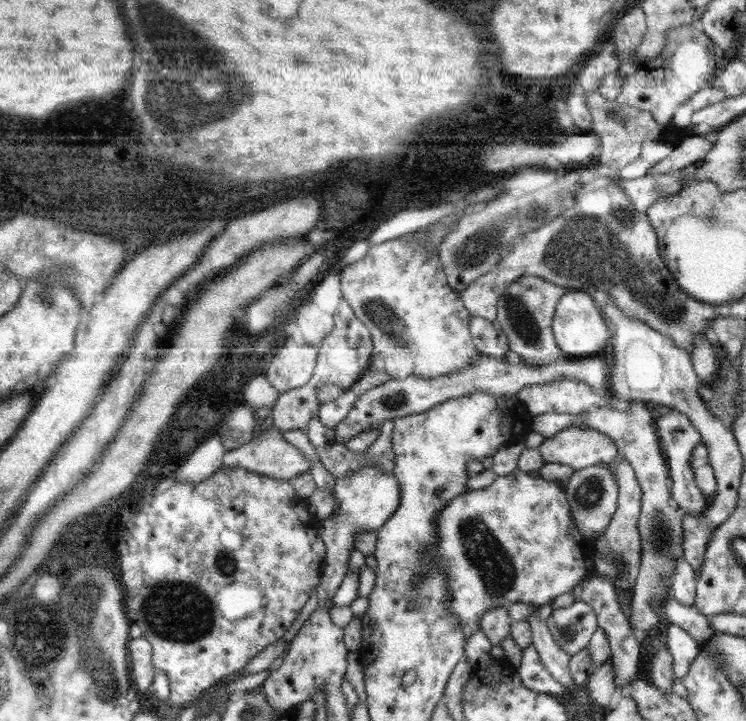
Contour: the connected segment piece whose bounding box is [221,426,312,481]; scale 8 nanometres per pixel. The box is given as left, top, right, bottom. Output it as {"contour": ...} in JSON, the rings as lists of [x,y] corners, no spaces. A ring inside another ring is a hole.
{"contour":[[[272,426],[270,429],[258,433],[242,446],[230,449],[224,455],[222,467],[241,467],[249,472],[254,472],[261,476],[268,476],[272,479],[293,481],[299,475],[310,472],[312,464],[305,460],[304,454],[296,446],[284,439],[282,431]]]}

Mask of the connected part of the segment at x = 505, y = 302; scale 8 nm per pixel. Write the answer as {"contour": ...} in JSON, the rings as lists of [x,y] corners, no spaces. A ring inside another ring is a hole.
{"contour":[[[522,275],[505,287],[497,300],[497,322],[508,336],[508,348],[520,356],[528,365],[544,366],[556,360],[566,359],[565,354],[552,332],[552,320],[560,297],[566,292],[564,287],[552,284],[540,276]]]}

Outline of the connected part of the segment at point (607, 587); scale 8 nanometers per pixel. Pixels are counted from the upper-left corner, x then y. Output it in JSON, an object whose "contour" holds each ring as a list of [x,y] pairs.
{"contour":[[[595,571],[582,582],[583,590],[580,594],[580,600],[588,603],[597,616],[597,624],[606,634],[610,644],[610,656],[614,666],[614,684],[622,689],[627,683],[634,679],[642,671],[640,658],[644,652],[644,645],[640,640],[637,631],[630,627],[628,614],[622,611],[618,603],[618,595],[614,590],[612,581],[606,576],[600,576]]]}

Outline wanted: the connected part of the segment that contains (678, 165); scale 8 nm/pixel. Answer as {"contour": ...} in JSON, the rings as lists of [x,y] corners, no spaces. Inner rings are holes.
{"contour":[[[700,136],[683,137],[684,140],[676,143],[672,152],[663,160],[657,162],[651,172],[658,175],[674,173],[698,162],[710,148],[714,148],[714,138],[704,140]]]}

